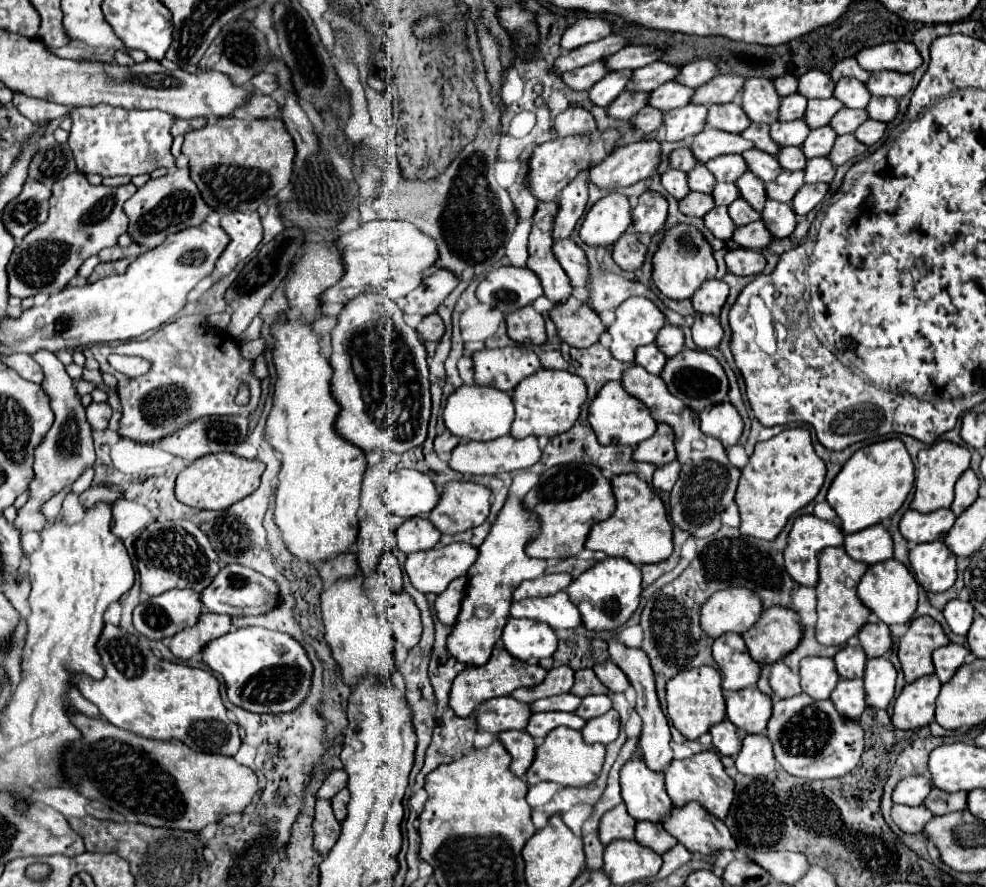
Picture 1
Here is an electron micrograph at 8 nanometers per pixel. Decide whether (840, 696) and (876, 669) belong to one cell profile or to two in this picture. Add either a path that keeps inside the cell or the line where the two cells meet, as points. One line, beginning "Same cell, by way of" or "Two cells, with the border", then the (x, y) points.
Two cells, with the border (862, 678), (864, 680), (864, 689), (868, 707)

